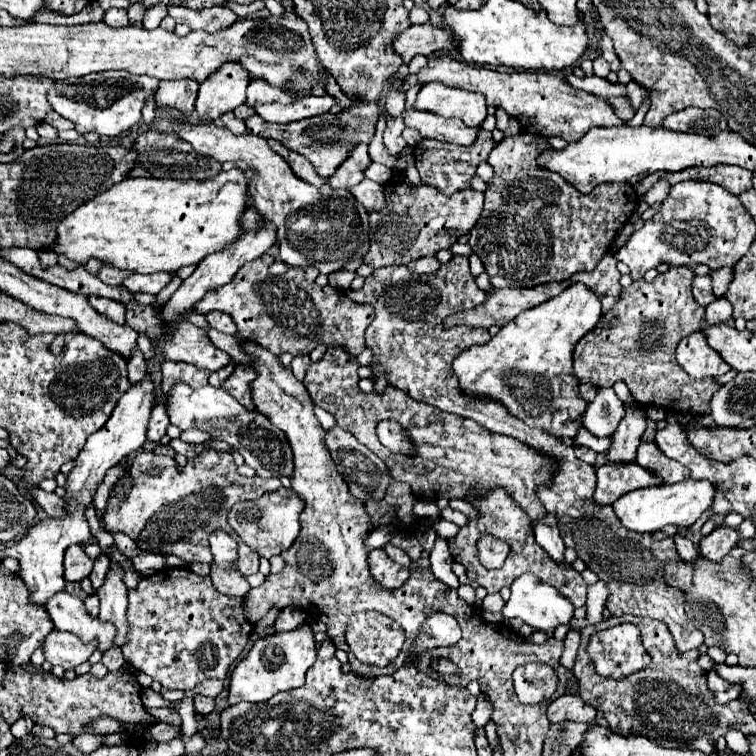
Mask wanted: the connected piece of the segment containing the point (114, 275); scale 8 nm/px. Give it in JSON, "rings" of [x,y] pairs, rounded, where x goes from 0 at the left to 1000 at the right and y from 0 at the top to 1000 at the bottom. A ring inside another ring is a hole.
{"rings":[[[139,351],[139,353],[128,361],[128,366],[131,366],[134,372],[139,372],[142,377],[160,377],[160,372],[163,372],[165,366],[171,366],[171,364],[176,364],[176,361],[171,361],[168,356],[155,356],[155,353],[149,353],[149,351]]]}

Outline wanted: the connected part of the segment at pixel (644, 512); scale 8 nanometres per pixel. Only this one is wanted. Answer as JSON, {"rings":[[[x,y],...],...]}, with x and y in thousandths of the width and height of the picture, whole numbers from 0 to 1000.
{"rings":[[[906,634],[893,642],[869,642],[869,644],[851,644],[827,652],[811,665],[811,673],[819,689],[843,705],[864,705],[885,692],[896,697],[914,697],[933,673],[940,671],[946,657],[946,644],[938,636],[919,636]]]}

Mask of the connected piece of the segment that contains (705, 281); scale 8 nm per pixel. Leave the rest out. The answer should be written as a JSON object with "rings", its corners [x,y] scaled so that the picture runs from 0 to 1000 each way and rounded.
{"rings":[[[938,364],[917,369],[917,393],[927,406],[935,406],[940,398],[948,396],[940,385],[940,366]]]}

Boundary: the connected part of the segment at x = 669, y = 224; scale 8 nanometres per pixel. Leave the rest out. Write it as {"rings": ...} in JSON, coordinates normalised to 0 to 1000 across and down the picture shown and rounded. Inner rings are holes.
{"rings":[[[901,239],[888,247],[874,276],[813,332],[813,340],[835,356],[837,372],[874,348],[901,353],[933,348],[940,356],[970,353],[991,332],[996,313],[999,292],[975,258],[940,239]]]}

